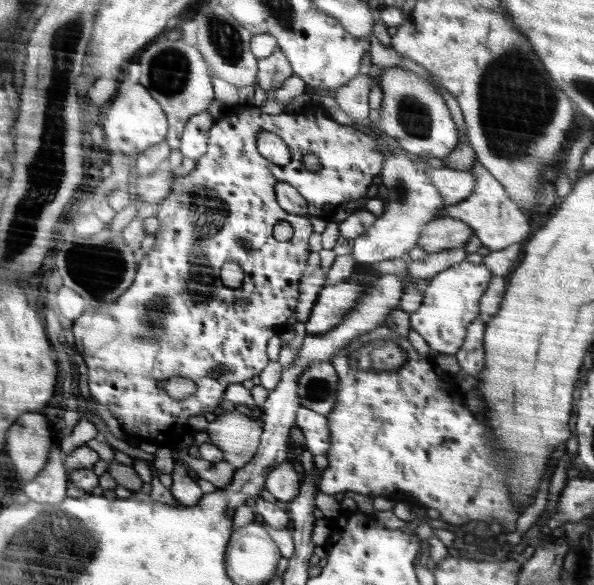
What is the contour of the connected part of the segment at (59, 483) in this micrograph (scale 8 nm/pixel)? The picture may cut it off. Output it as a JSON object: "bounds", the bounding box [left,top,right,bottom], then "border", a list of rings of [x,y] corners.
{"bounds":[26,441,68,504],"border":[[[59,441],[54,442],[53,456],[49,465],[42,470],[42,474],[34,481],[27,482],[26,495],[30,500],[42,504],[60,504],[67,496],[68,478],[67,470],[63,463]]]}

